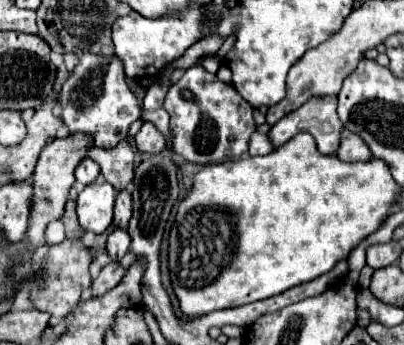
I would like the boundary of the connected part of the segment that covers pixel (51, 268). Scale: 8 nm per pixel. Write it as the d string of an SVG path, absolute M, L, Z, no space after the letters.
M64 240L56 246L50 246L48 254L46 254L46 284L42 284L42 288L34 288L30 292L30 302L34 308L38 310L46 310L50 312L50 322L48 326L56 326L60 324L60 320L70 314L70 310L78 304L80 294L84 288L90 286L92 278L90 278L90 262L92 262L92 248L84 246L82 240Z

